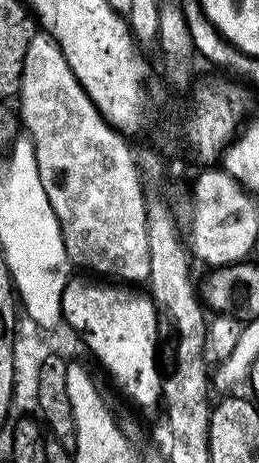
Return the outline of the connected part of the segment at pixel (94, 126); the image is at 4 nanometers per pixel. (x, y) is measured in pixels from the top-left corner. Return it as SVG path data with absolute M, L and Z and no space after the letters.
M35 32L27 46L20 100L20 123L28 139L33 142L39 182L43 182L43 190L51 202L51 210L55 210L57 215L70 265L77 267L78 264L81 268L90 268L101 275L98 277L112 278L117 282L148 281L151 249L147 247L147 192L141 189L143 176L139 171L138 157L129 149L129 144L125 141L128 139L93 104L67 65L58 44L48 33Z

